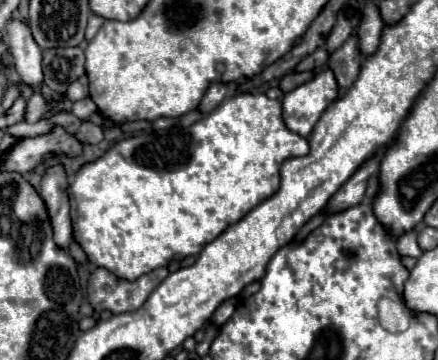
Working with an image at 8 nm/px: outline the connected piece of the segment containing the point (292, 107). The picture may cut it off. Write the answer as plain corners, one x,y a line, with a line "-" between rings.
322,69
312,81
286,93
282,99
284,123
290,131
308,137
322,111
336,99
338,83
330,69

